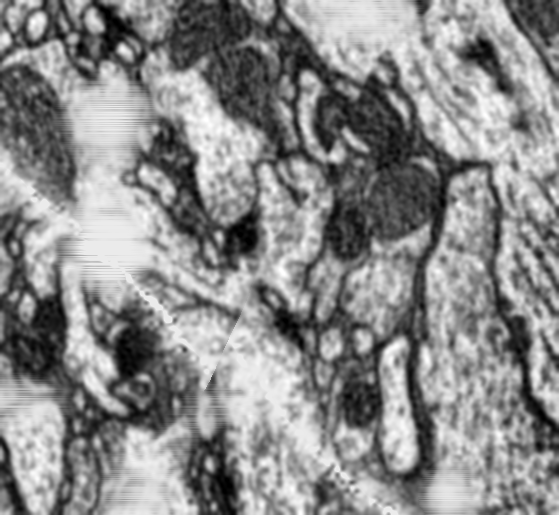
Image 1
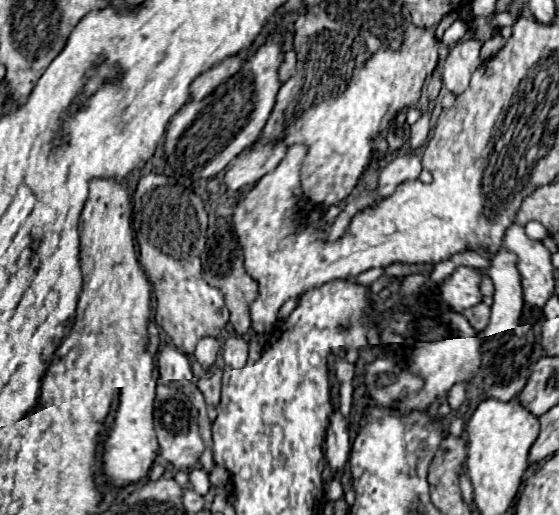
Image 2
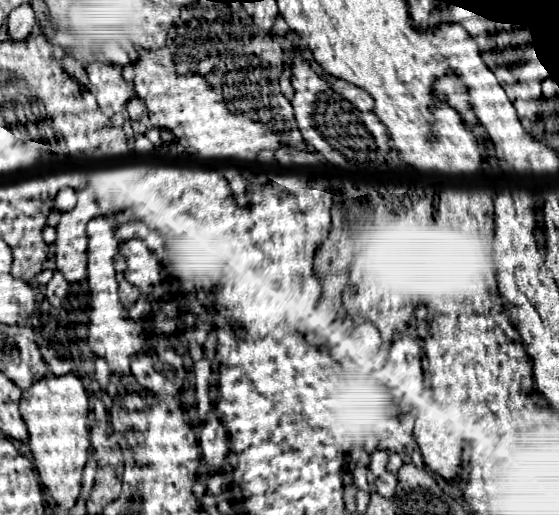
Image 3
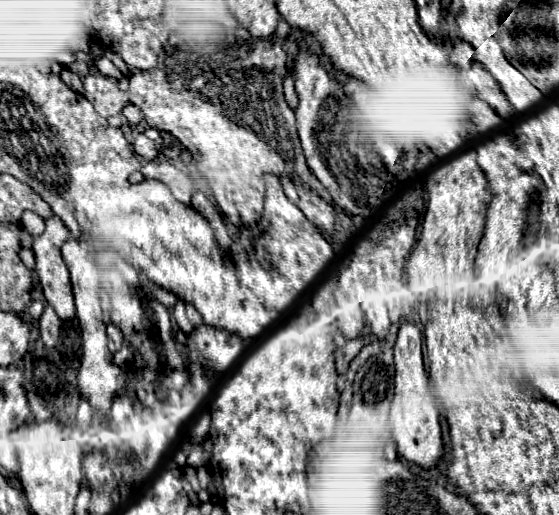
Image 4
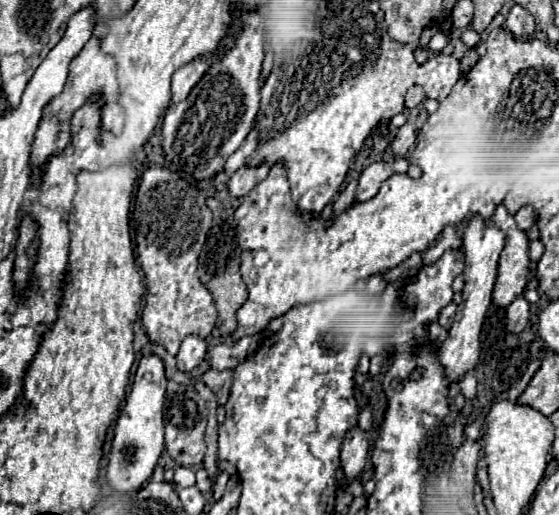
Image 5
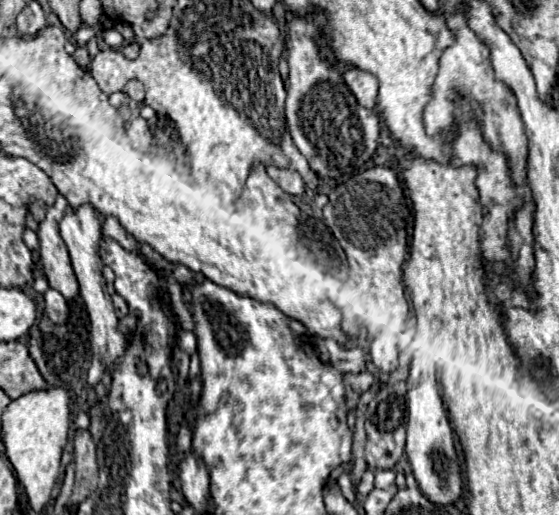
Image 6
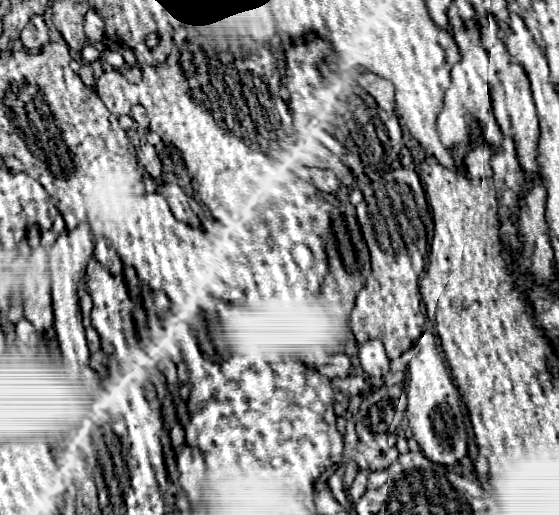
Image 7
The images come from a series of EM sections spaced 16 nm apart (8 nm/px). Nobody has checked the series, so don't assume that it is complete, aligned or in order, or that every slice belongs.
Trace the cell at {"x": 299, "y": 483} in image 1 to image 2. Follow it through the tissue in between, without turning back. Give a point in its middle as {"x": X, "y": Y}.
{"x": 269, "y": 435}

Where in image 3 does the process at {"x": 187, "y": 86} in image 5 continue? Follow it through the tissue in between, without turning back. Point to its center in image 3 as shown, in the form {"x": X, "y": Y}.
{"x": 355, "y": 95}

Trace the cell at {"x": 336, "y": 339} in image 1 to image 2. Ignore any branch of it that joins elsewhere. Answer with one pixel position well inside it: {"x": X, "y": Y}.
{"x": 234, "y": 353}

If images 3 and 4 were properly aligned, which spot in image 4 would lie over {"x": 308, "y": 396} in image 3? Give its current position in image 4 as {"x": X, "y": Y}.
{"x": 293, "y": 377}

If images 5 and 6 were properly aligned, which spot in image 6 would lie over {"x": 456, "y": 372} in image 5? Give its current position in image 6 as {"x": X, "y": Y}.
{"x": 108, "y": 363}

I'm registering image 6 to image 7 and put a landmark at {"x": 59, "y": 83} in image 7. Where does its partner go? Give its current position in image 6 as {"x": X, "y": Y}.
{"x": 50, "y": 67}

